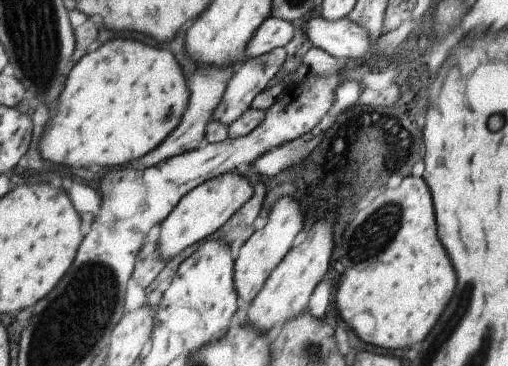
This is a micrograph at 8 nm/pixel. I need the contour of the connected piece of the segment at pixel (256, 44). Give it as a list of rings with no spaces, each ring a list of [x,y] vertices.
[[[276,17],[267,18],[250,39],[247,46],[248,59],[253,59],[273,51],[278,46],[286,46],[294,38],[294,28],[290,21]]]

